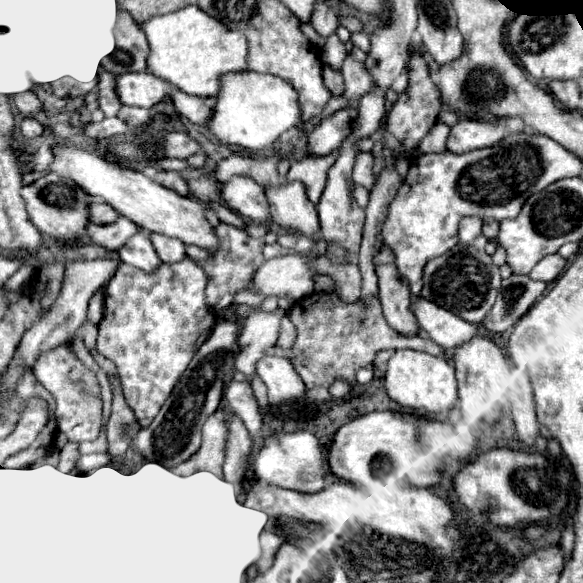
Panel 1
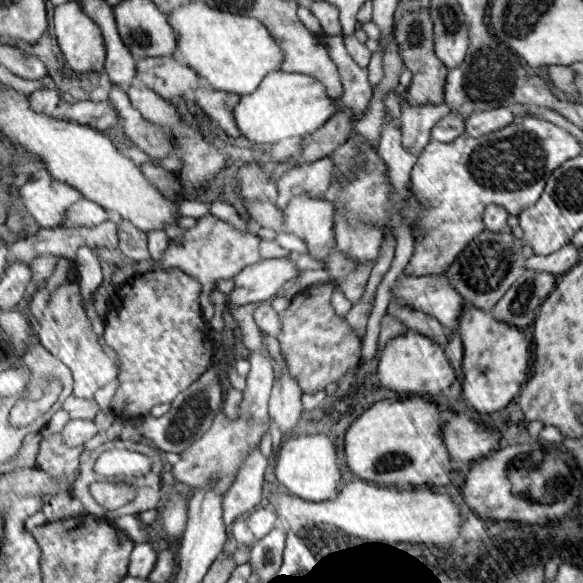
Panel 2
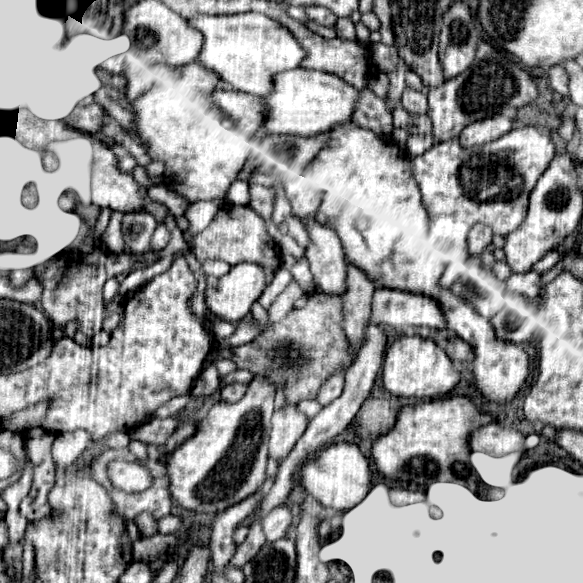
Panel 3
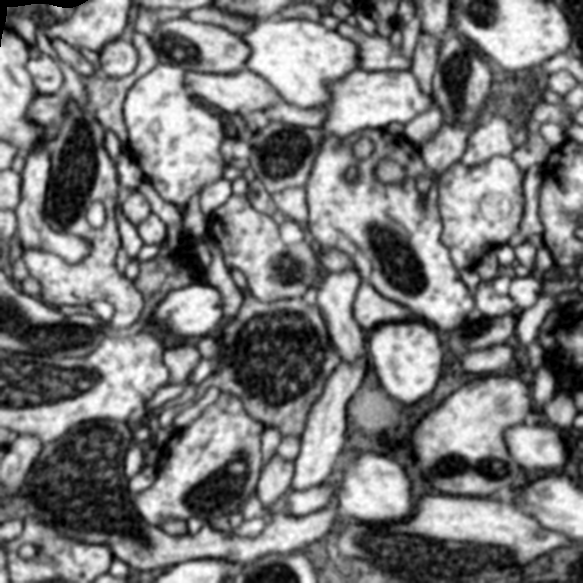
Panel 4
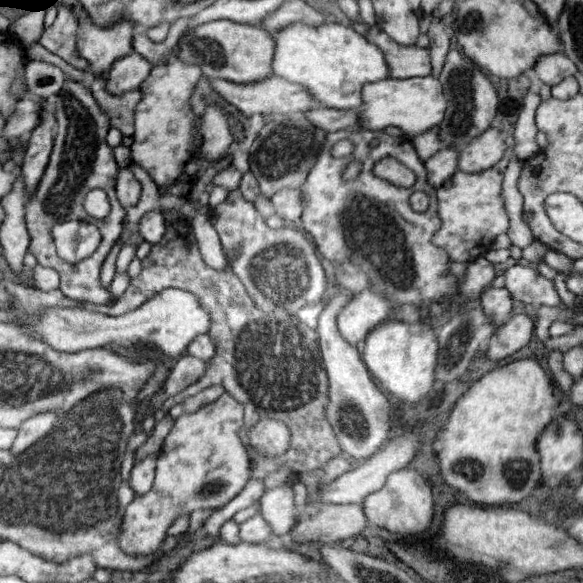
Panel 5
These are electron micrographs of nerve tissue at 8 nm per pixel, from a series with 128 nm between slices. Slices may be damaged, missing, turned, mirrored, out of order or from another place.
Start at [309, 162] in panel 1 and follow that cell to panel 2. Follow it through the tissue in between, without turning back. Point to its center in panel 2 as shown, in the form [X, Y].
[315, 178]

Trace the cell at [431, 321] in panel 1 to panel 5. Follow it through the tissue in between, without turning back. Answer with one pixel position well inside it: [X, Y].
[366, 311]

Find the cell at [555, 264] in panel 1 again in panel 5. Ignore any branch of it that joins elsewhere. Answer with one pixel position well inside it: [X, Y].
[526, 285]

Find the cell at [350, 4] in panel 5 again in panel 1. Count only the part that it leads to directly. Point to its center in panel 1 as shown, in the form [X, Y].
[358, 81]

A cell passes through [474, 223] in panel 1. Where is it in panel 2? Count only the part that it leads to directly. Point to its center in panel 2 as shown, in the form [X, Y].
[495, 218]

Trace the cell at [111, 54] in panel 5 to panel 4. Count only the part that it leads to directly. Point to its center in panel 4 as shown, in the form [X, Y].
[96, 22]

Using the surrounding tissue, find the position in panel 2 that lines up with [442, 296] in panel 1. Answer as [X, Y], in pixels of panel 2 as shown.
[458, 278]

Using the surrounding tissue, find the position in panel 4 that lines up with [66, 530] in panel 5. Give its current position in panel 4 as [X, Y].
[68, 528]

